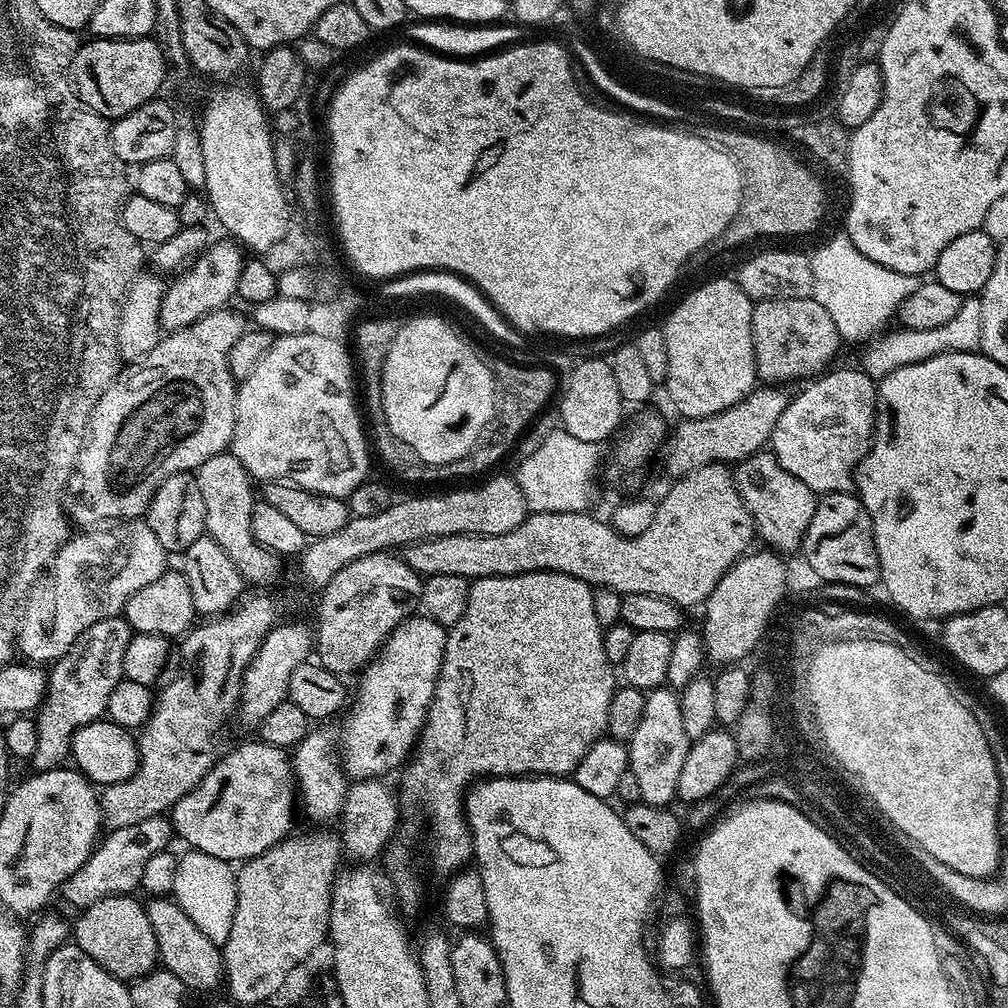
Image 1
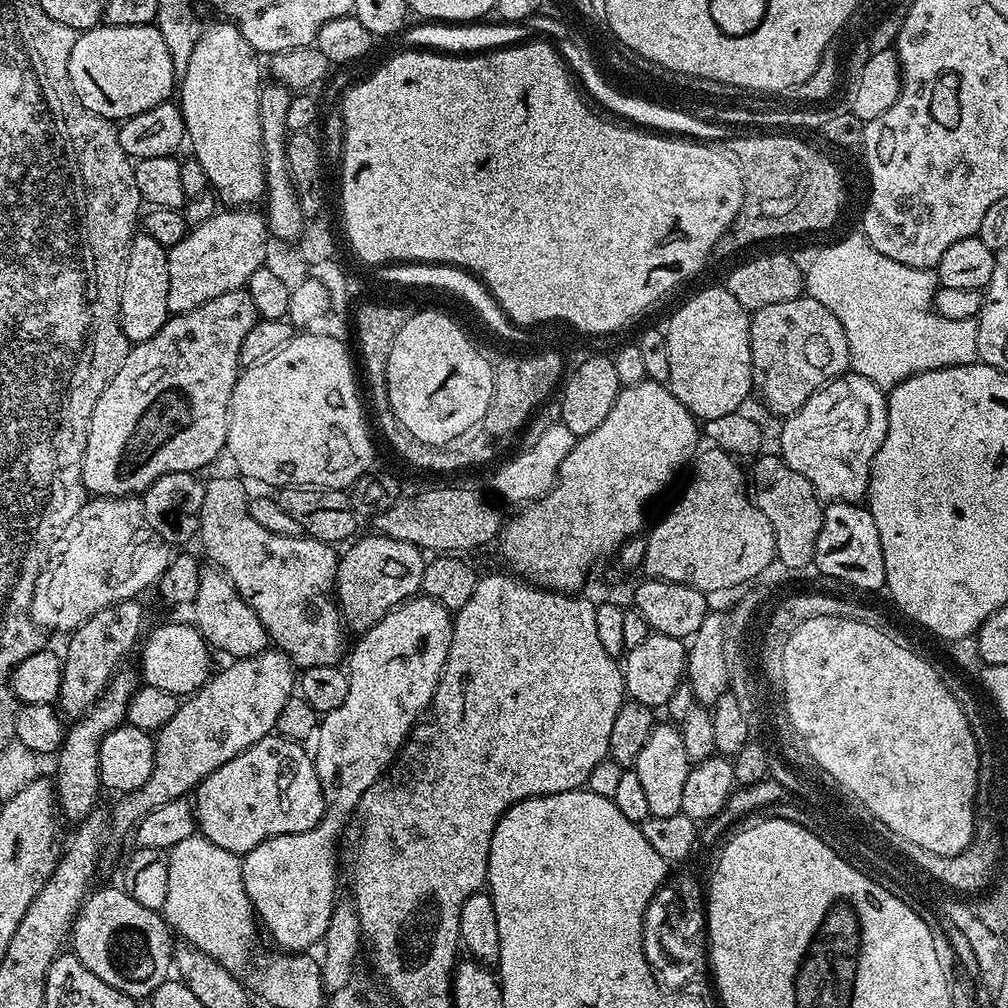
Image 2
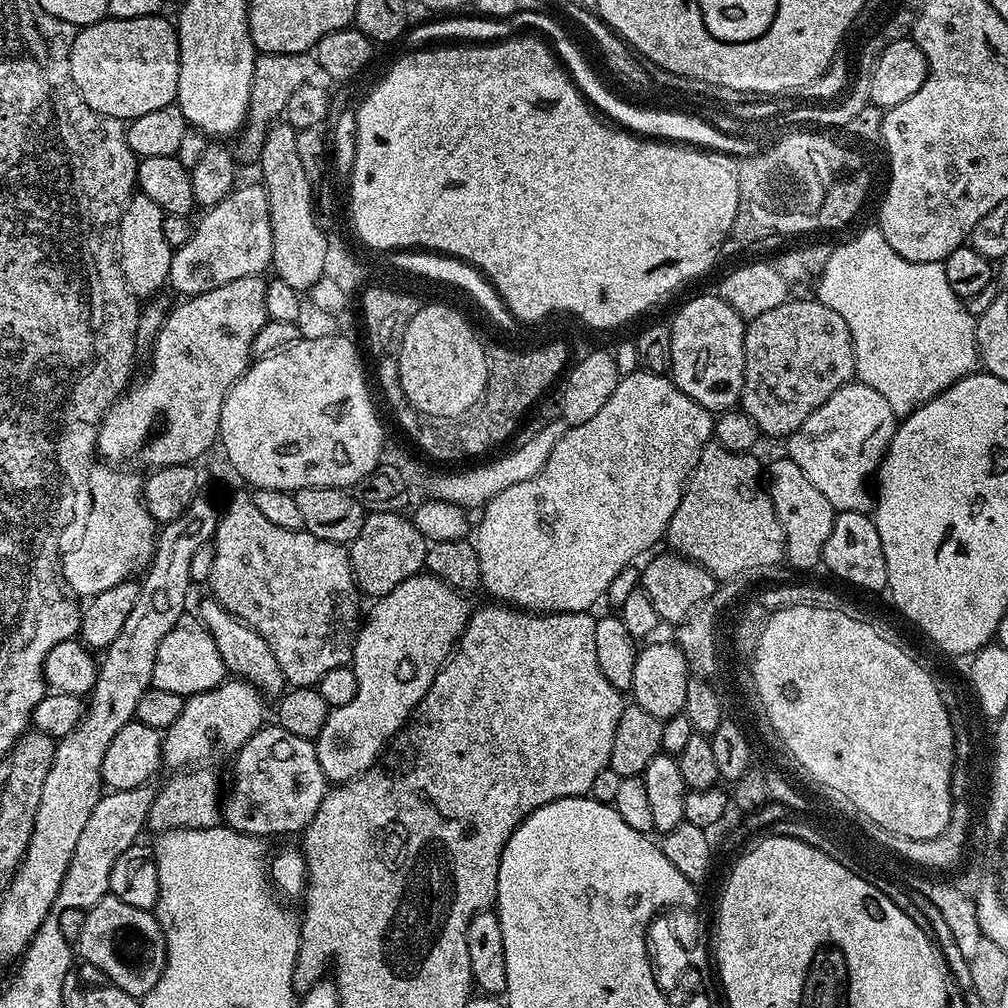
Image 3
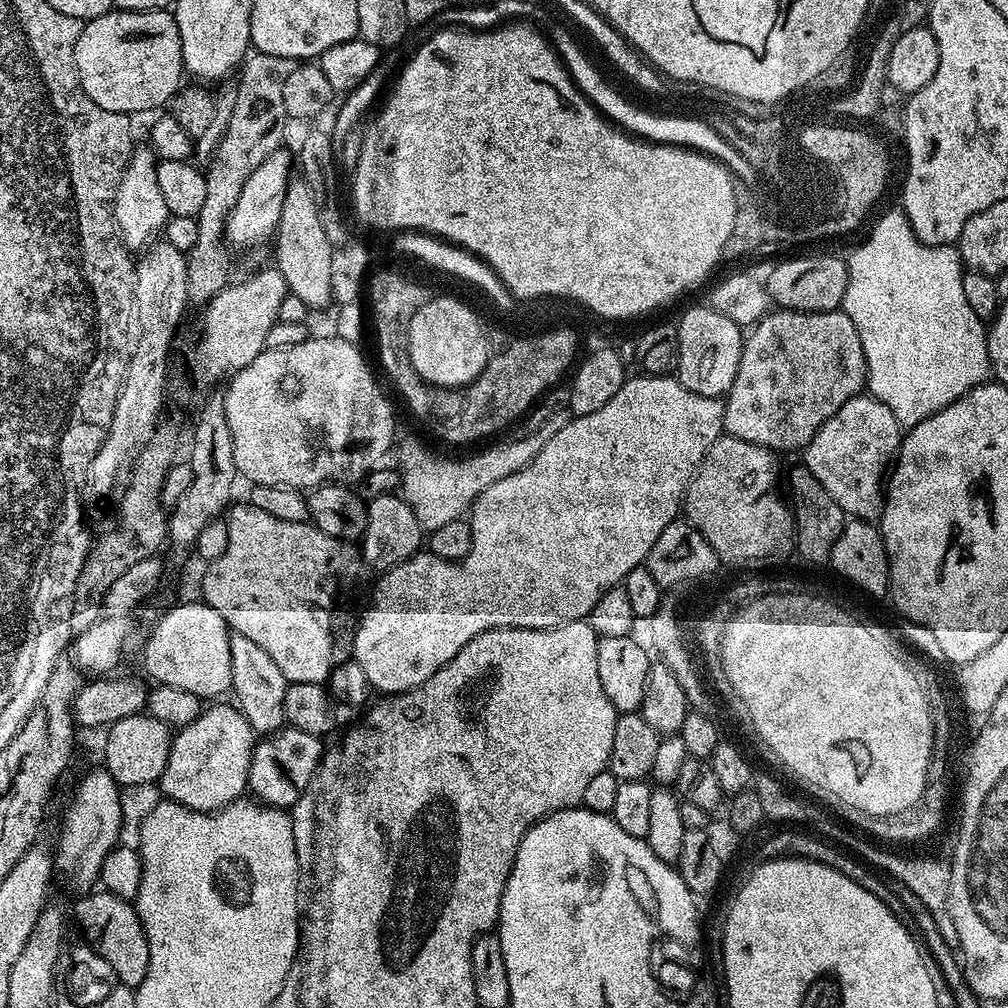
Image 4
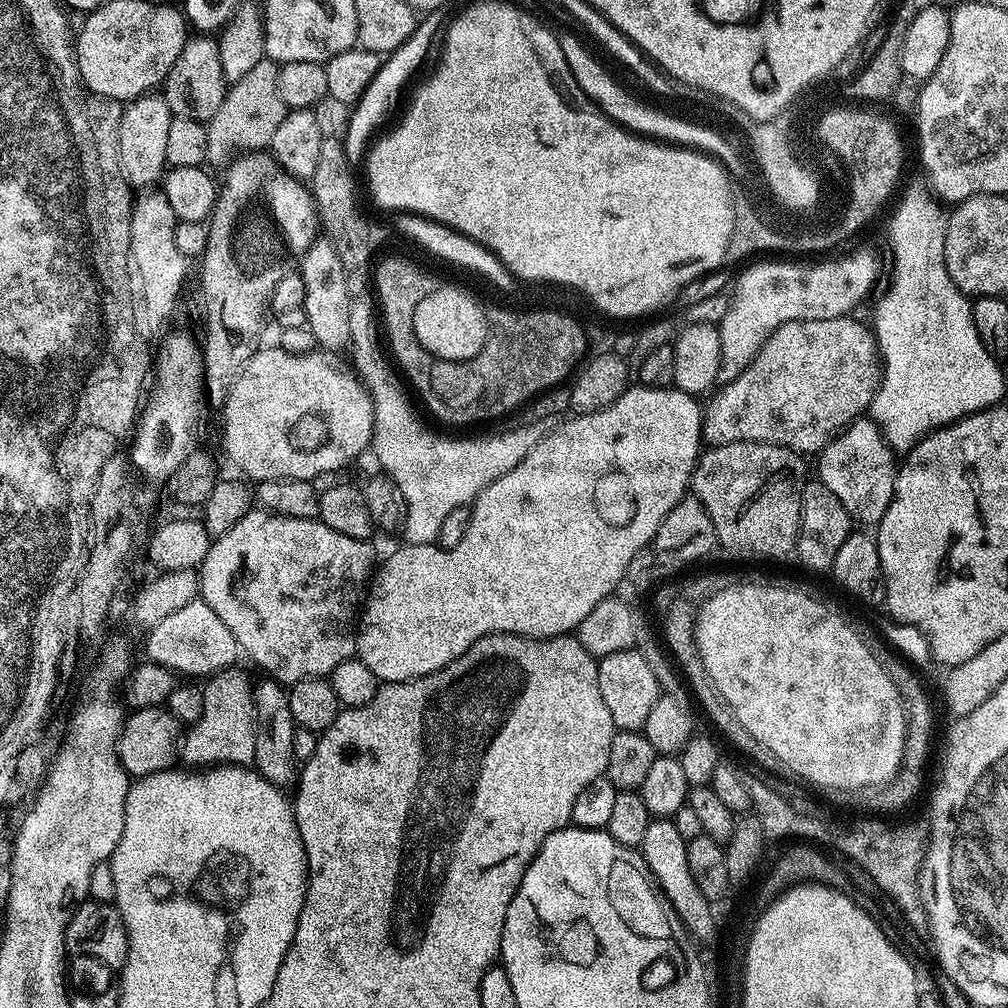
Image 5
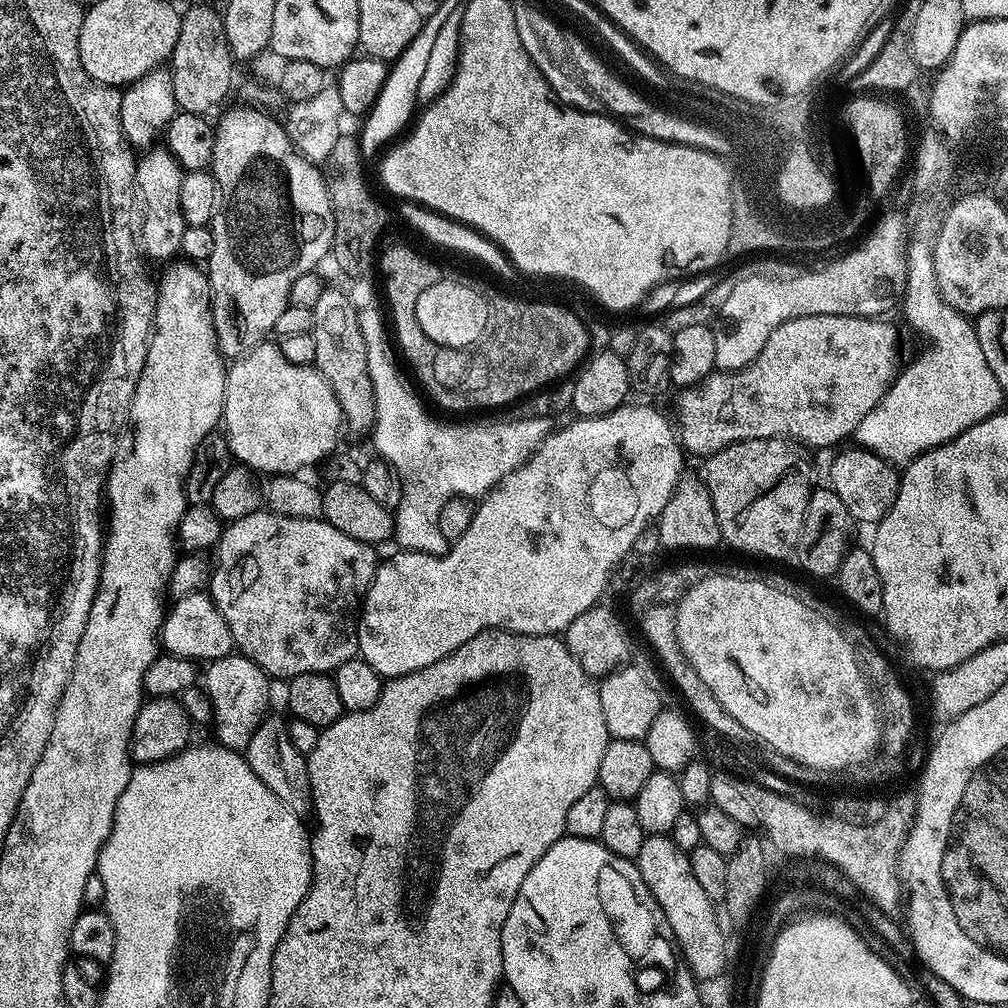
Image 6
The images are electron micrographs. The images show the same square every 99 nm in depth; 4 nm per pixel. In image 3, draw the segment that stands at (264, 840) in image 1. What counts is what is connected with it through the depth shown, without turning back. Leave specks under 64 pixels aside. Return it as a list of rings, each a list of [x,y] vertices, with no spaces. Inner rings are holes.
[[[265,726],[256,731],[241,746],[235,757],[236,769],[232,772],[232,793],[227,793],[226,803],[222,808],[222,820],[225,825],[247,836],[280,836],[283,832],[303,833],[304,827],[312,821],[326,791],[326,781],[322,766],[318,766],[316,745],[298,734],[279,726]],[[272,727],[272,728],[271,728]],[[237,759],[237,760],[236,760]],[[244,796],[252,808],[244,808]]]

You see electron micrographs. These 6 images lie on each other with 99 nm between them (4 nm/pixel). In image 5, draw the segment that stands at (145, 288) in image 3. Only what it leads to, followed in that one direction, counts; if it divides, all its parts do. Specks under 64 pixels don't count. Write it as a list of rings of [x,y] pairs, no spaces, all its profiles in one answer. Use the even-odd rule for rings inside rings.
[[[145,94],[139,97],[139,99],[131,101],[120,113],[120,125],[118,126],[118,158],[120,159],[120,169],[122,170],[122,178],[128,183],[129,189],[136,190],[136,188],[146,188],[142,190],[148,190],[153,187],[152,183],[159,181],[163,177],[166,171],[166,138],[170,130],[170,122],[172,121],[172,112],[170,106],[167,105],[163,95],[160,94]]]

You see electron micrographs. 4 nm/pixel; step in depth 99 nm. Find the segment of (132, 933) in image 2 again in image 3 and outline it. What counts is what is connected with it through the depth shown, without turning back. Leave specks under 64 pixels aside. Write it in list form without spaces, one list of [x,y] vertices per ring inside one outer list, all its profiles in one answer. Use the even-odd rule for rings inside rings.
[[[111,894],[103,896],[100,901],[87,909],[84,925],[80,928],[80,944],[78,940],[78,952],[84,955],[88,964],[93,964],[104,975],[103,979],[113,988],[126,990],[126,994],[137,998],[143,998],[147,992],[154,990],[158,978],[162,978],[162,970],[166,962],[166,942],[160,929],[160,923],[155,915],[146,909],[138,909],[121,898]]]

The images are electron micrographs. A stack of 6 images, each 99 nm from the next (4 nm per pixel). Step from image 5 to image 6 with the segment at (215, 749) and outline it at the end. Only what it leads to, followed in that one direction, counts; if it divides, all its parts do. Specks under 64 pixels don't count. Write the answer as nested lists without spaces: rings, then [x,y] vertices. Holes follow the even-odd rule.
[[[229,654],[211,661],[202,672],[202,686],[208,691],[212,703],[211,727],[216,728],[215,743],[221,748],[233,748],[243,753],[254,730],[264,721],[268,708],[268,673],[253,660],[239,654]]]

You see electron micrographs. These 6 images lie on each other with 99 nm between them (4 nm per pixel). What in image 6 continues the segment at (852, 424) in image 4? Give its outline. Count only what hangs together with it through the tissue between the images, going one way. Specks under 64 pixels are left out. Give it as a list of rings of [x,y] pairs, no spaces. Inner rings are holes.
[[[844,446],[832,460],[828,468],[827,483],[842,498],[846,510],[851,514],[853,521],[869,526],[879,524],[880,519],[890,510],[897,492],[900,491],[900,476],[897,469],[884,460],[876,452],[865,446],[848,448]]]

